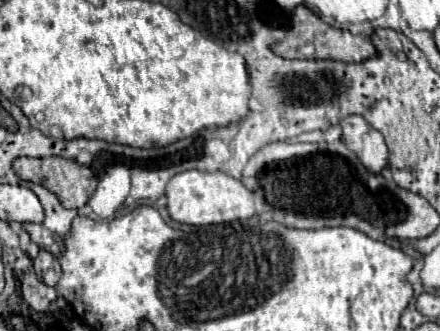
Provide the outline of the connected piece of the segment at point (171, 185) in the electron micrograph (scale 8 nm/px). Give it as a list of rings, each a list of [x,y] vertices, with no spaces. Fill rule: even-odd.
[[[187,170],[175,174],[167,182],[167,210],[171,220],[181,224],[193,226],[207,226],[207,224],[221,224],[233,220],[247,220],[255,214],[253,206],[253,192],[249,192],[239,180],[231,178],[225,172],[201,172],[201,170]]]

